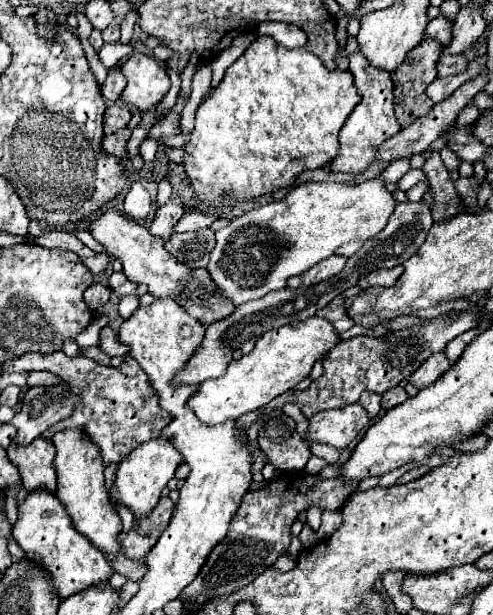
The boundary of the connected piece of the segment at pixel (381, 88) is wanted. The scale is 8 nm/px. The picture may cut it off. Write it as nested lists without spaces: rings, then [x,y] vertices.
[[[358,50],[354,54],[350,54],[350,72],[354,76],[354,86],[358,88],[358,94],[362,96],[362,100],[352,110],[346,124],[342,126],[338,156],[328,164],[328,168],[330,168],[330,172],[362,174],[364,170],[368,170],[368,166],[372,162],[376,162],[380,146],[388,138],[392,138],[400,132],[400,124],[398,124],[398,118],[394,114],[394,94],[392,94],[394,84],[392,84],[390,72],[368,66],[366,58]]]

